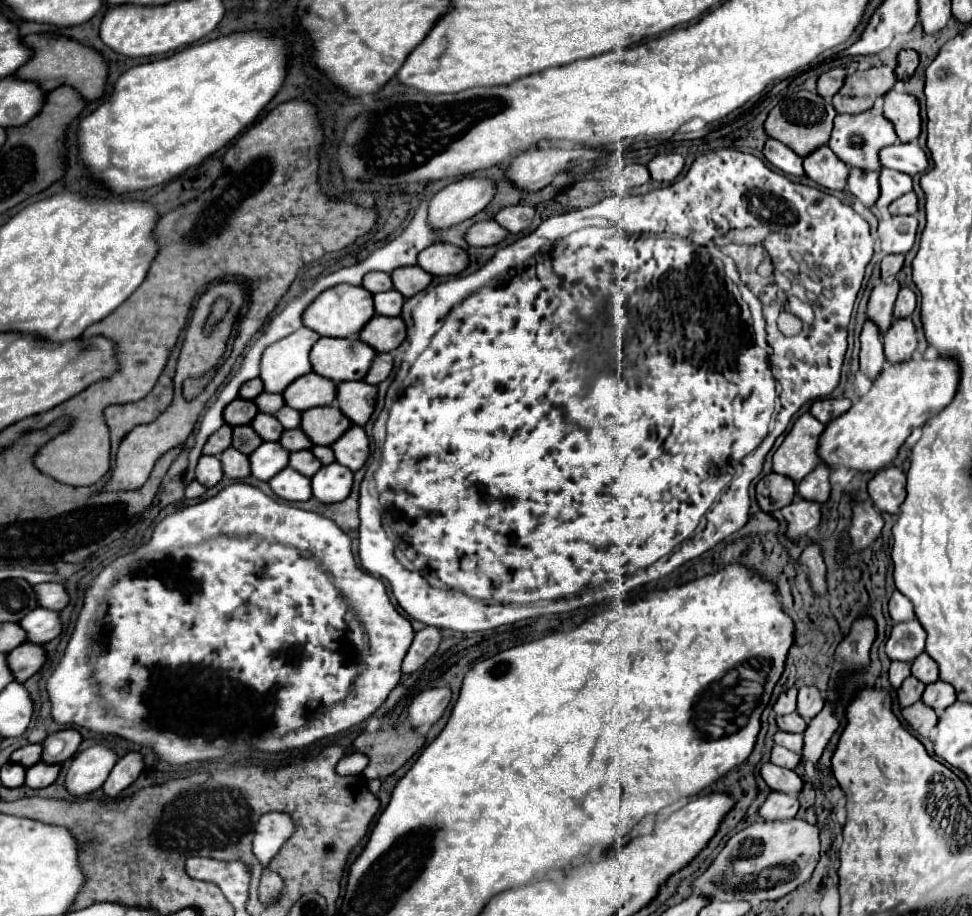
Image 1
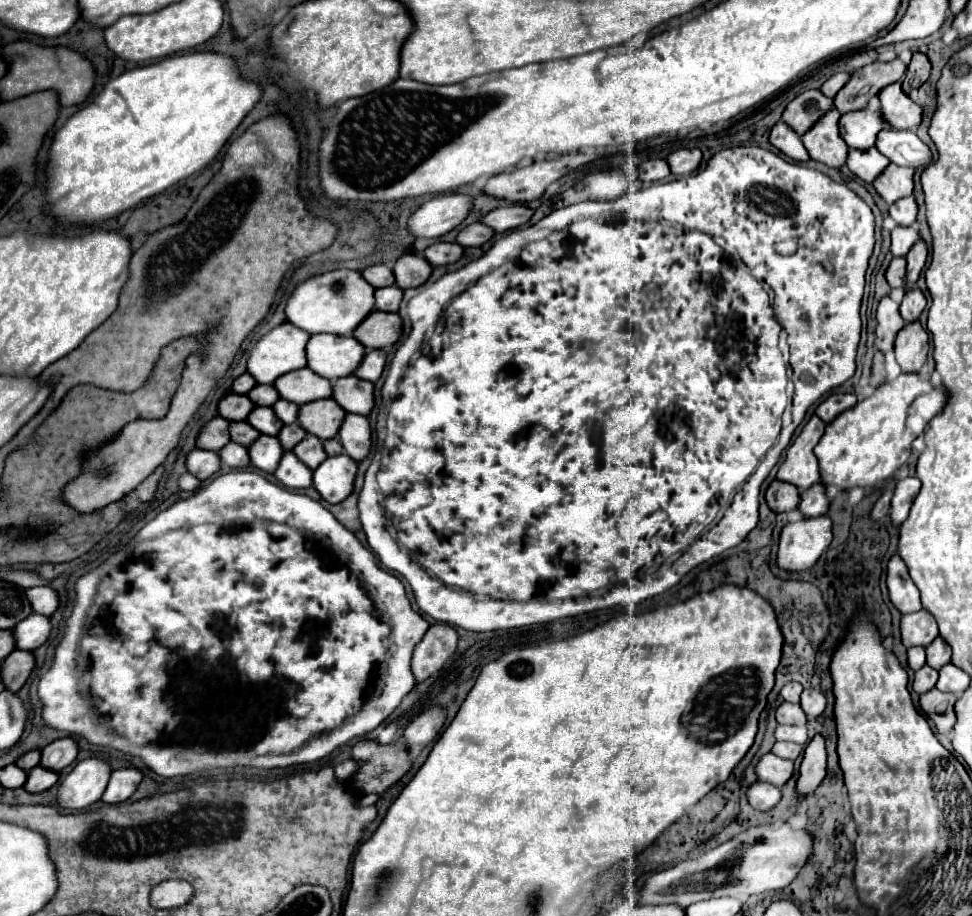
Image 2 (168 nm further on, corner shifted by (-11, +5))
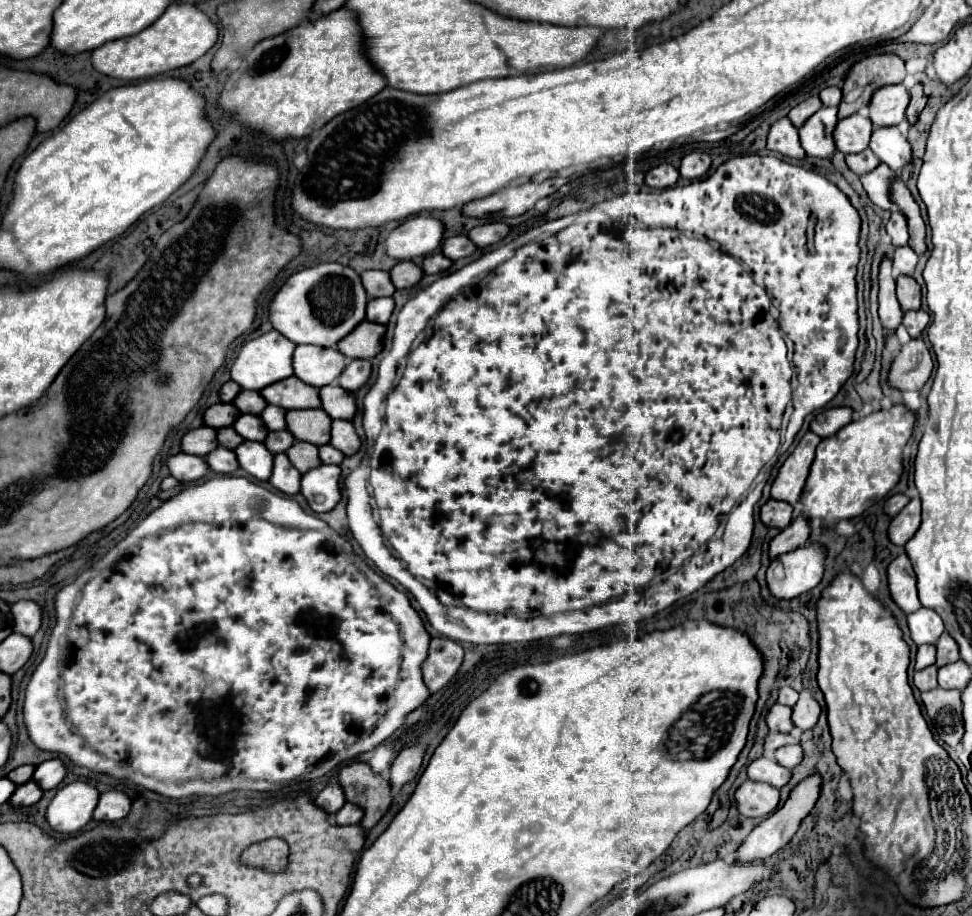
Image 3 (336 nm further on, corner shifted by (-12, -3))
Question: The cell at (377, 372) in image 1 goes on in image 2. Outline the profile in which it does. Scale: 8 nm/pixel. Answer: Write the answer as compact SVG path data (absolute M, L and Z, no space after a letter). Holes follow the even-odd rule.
M368 351L362 359L362 363L356 367L356 371L352 373L358 379L366 379L366 381L376 381L382 375L386 363L386 353L384 351Z

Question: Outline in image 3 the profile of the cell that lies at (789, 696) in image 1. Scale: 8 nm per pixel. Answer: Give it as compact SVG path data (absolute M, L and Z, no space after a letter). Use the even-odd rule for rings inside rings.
M781 687L779 689L779 703L781 705L793 707L797 703L797 699L799 699L799 693L795 689L791 689L791 687Z

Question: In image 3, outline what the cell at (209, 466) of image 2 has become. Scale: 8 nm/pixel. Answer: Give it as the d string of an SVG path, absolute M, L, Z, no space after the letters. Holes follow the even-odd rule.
M179 453L167 459L167 467L171 471L171 475L175 479L179 479L181 483L193 483L199 481L207 475L209 465L203 457L197 455L187 455L187 453Z

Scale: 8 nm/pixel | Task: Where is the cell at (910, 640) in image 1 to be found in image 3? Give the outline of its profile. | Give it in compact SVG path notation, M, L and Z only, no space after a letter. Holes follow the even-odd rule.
M925 607L907 615L907 623L915 645L935 645L945 631L941 617L933 609L925 609Z

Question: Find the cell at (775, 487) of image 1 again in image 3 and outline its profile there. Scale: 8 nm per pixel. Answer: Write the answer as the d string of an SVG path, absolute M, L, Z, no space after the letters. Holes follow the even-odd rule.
M769 499L763 507L761 507L761 521L767 527L777 527L777 529L785 529L793 519L793 507L789 503L783 501L775 501Z

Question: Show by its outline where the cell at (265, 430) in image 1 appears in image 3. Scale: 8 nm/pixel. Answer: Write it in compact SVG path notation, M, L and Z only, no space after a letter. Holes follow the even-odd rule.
M241 415L233 429L243 437L243 439L249 439L249 441L265 441L267 437L267 429L265 429L265 423L261 421L259 415Z

